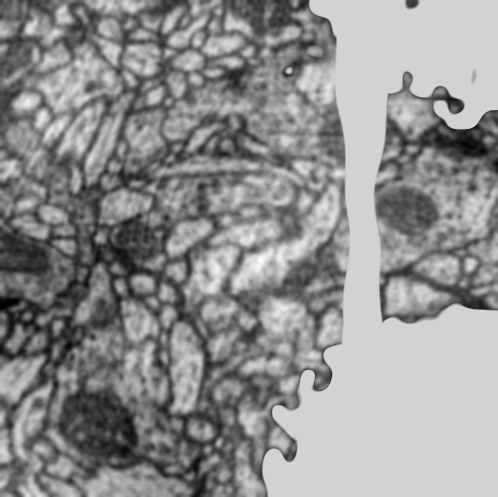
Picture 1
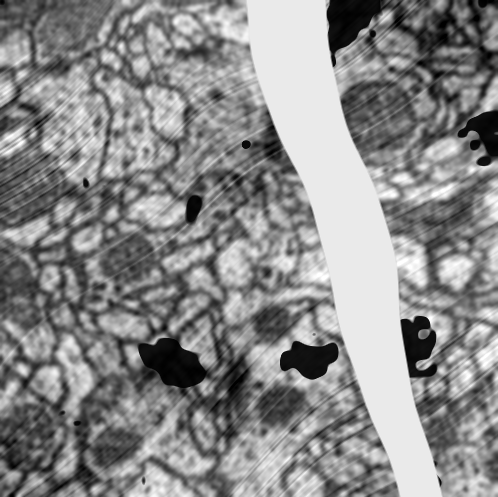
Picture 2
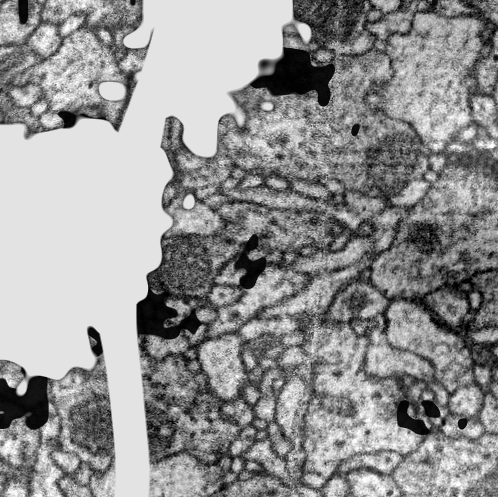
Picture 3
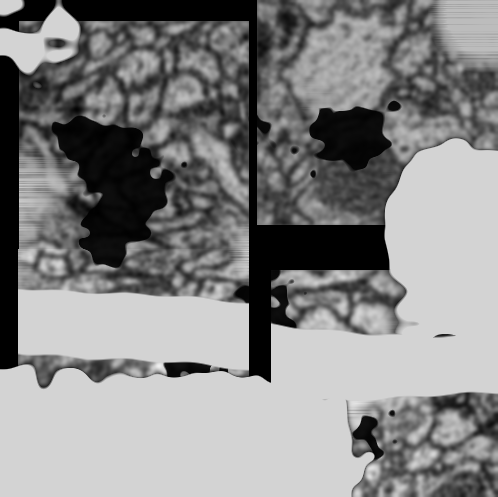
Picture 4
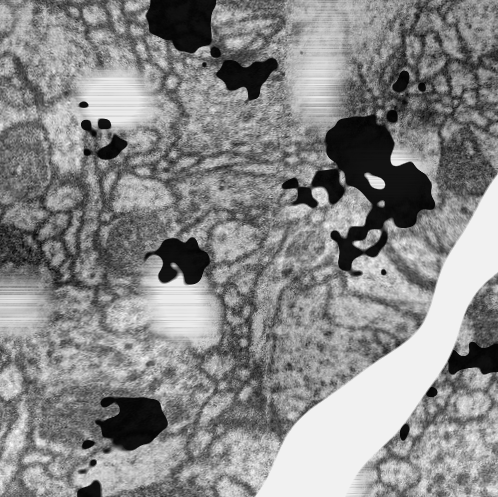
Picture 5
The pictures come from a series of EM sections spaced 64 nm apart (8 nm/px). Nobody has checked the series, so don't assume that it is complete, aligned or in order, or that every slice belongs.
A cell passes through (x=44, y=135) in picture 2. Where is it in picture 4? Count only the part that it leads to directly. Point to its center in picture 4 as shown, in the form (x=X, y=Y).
(x=96, y=111)

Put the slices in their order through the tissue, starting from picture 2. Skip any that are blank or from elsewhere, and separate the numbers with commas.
2, 5, 3, 1, 4

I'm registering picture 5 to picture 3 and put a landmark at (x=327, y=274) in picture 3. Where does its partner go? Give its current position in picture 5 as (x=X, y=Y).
(x=275, y=226)

